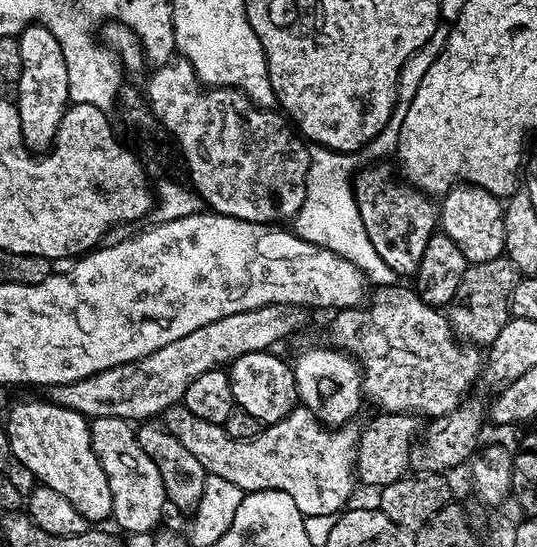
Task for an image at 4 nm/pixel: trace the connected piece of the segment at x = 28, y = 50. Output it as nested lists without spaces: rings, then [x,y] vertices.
[[[30,23],[17,36],[21,46],[21,78],[17,81],[19,100],[17,107],[21,118],[21,134],[23,141],[32,153],[42,153],[42,148],[47,148],[55,140],[55,135],[60,135],[65,124],[65,117],[69,107],[71,95],[69,94],[69,70],[65,66],[65,54],[61,54],[61,42],[53,35],[44,24]]]

